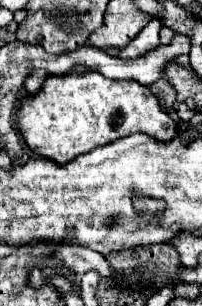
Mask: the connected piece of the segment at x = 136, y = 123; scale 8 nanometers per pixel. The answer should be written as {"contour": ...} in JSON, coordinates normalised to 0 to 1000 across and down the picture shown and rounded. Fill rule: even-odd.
{"contour":[[[366,225],[327,252],[238,252],[188,317],[119,324],[89,363],[89,422],[178,507],[287,539],[653,435],[752,441],[772,461],[842,461],[871,441],[871,402],[792,350],[743,284],[683,265],[564,265],[436,225]]]}

